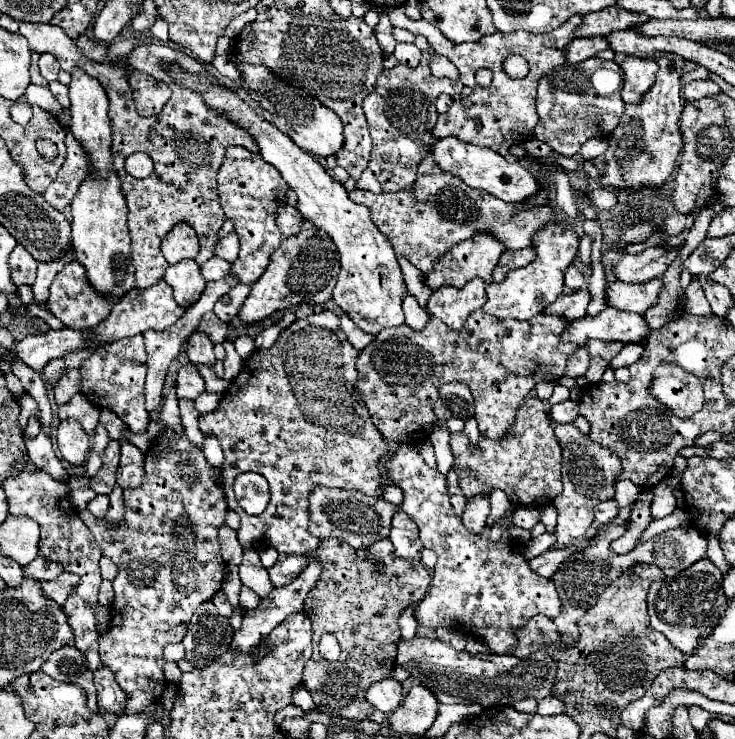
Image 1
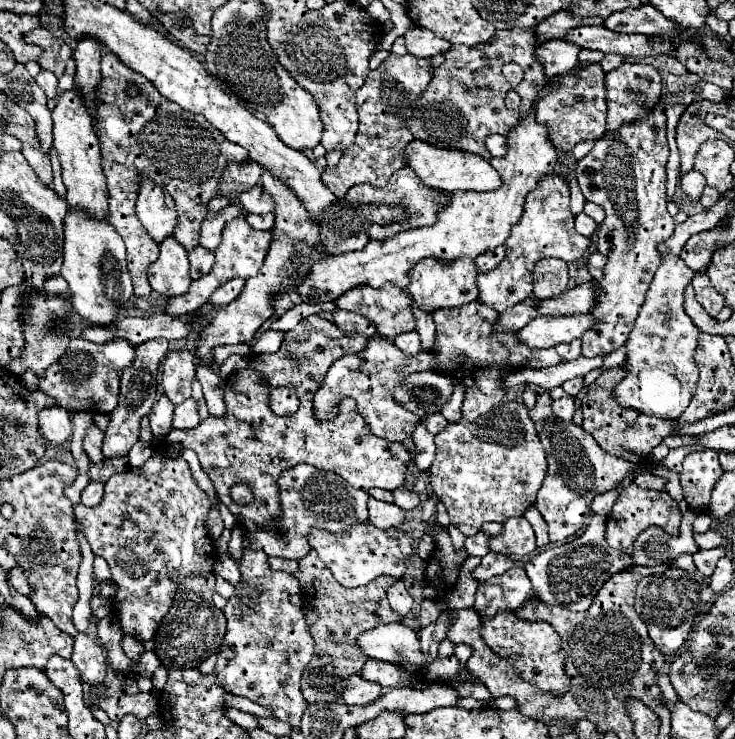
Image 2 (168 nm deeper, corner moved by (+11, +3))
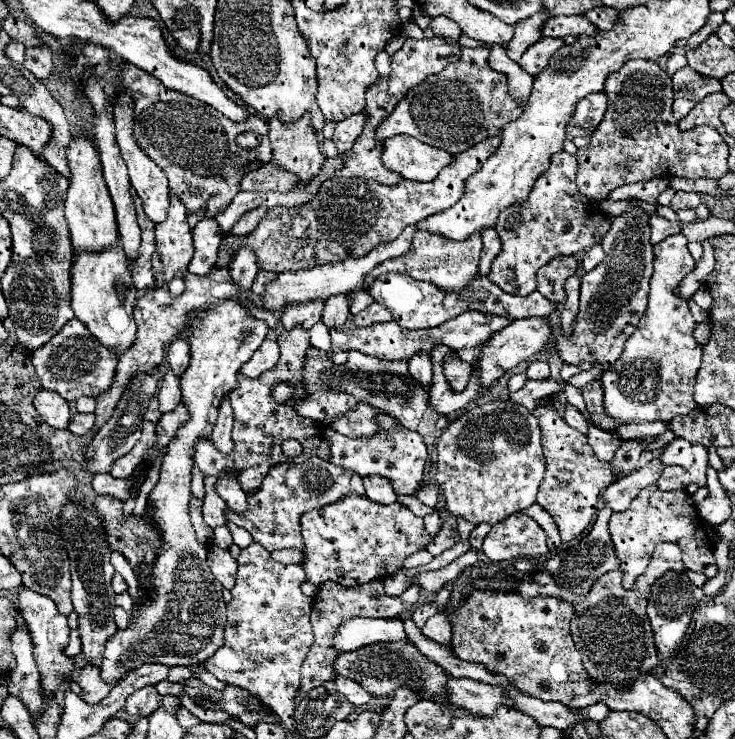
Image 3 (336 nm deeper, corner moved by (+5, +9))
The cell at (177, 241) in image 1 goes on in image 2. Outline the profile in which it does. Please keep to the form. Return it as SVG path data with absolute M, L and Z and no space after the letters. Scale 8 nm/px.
M146 177L140 179L136 215L156 243L164 241L164 237L174 233L176 227L174 199L152 179Z

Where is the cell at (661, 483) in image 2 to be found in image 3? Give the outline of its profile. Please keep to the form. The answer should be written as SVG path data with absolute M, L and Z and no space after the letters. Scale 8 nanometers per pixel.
M668 465L664 467L660 479L656 481L656 487L660 487L662 491L672 491L672 489L686 489L688 483L690 483L690 477L686 475L686 471L682 471L682 467Z

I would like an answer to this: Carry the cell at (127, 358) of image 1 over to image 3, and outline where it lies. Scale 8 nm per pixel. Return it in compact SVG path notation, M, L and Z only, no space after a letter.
M72 319L56 337L52 337L44 347L32 353L32 365L44 389L58 393L68 403L74 403L80 397L96 399L98 395L102 395L102 391L108 391L112 387L118 355L114 355L110 347L98 343L98 339L94 339L90 331L86 331L86 325L82 321Z

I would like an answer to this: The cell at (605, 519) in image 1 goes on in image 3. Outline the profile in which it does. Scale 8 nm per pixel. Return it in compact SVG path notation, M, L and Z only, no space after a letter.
M654 458L640 471L634 471L630 475L614 481L602 493L604 505L610 507L612 511L624 511L630 505L630 501L634 499L634 495L638 495L640 489L644 489L644 487L648 487L648 485L658 481L663 469L664 465L660 458Z

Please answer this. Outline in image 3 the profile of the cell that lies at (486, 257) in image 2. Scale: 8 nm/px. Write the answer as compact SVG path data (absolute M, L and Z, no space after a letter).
M486 229L482 231L482 255L480 255L480 275L488 275L492 261L500 255L502 251L502 241L498 239L498 233L494 229Z

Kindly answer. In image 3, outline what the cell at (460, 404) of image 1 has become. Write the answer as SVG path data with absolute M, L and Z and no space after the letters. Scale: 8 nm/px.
M310 349L306 353L306 373L304 373L304 383L308 393L316 391L346 391L354 395L358 401L364 401L372 407L378 407L380 411L390 413L396 417L406 429L416 431L422 415L426 413L428 407L428 387L422 387L422 383L414 383L414 377L410 375L406 361L388 361L382 357L370 357L362 355L358 351L348 353L348 363L346 365L334 365L326 355L318 349Z

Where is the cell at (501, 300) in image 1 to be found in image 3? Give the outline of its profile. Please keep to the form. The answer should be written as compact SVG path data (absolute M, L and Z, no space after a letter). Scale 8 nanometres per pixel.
M566 151L554 153L550 167L536 179L528 199L522 205L504 209L496 231L502 239L502 251L494 259L488 279L510 295L530 295L536 289L536 273L558 255L576 255L602 241L610 229L606 213L592 205L576 187L576 157Z

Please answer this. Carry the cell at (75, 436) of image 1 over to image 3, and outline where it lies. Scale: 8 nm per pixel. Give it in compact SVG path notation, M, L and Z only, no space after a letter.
M42 389L34 397L34 407L40 413L40 417L54 429L68 429L68 423L72 419L70 405L54 391Z

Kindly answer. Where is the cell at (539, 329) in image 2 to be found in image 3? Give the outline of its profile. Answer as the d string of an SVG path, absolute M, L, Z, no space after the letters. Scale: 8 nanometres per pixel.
M548 317L546 319L516 319L508 327L504 327L502 331L494 333L492 339L486 343L486 347L482 349L482 357L476 365L480 369L482 385L490 387L496 379L500 379L506 371L516 367L520 361L534 357L538 351L544 349L550 335L552 335L552 325L550 325Z

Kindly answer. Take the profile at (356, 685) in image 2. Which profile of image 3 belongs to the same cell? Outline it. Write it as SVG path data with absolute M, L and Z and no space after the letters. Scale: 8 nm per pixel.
M336 677L334 683L336 683L338 693L342 693L342 695L344 695L350 703L354 703L354 705L364 705L364 703L368 703L368 701L372 699L372 695L368 695L368 691L366 691L360 683L356 683L356 681L352 681L352 679Z

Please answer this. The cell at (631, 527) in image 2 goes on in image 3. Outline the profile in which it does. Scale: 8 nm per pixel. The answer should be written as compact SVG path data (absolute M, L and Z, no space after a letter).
M648 485L642 489L636 499L630 503L626 511L612 513L610 517L610 535L612 543L616 547L616 555L622 561L624 587L632 587L634 579L646 569L652 551L656 543L670 541L676 543L682 549L684 565L690 571L704 573L708 577L714 577L718 573L716 561L714 561L714 545L706 535L706 529L702 527L702 519L694 507L694 501L686 495L686 491L660 491L656 485Z

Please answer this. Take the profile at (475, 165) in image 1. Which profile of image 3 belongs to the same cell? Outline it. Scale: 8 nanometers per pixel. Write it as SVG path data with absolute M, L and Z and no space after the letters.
M408 135L384 139L384 167L410 181L434 181L438 173L450 165L450 159L452 155L448 151L424 145L422 141Z

